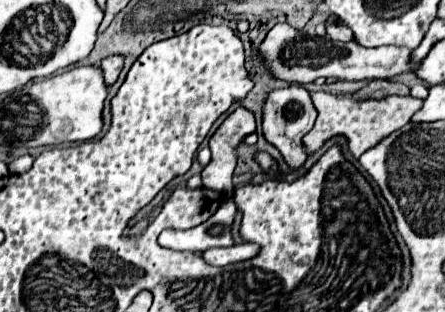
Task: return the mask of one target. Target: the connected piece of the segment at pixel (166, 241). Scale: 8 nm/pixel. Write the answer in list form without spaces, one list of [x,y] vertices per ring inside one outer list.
[[[226,199],[218,211],[204,223],[190,229],[164,229],[158,237],[158,243],[176,251],[202,253],[210,247],[230,247],[232,245],[232,221],[236,205],[232,199]]]

